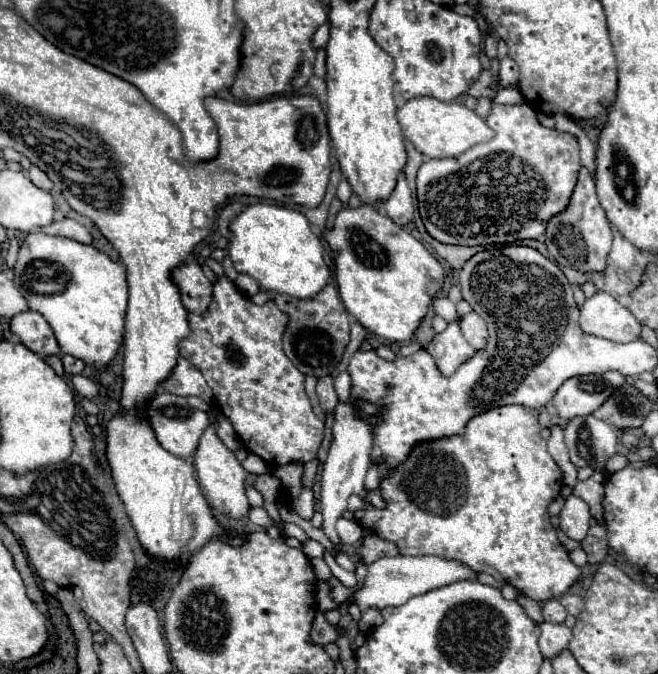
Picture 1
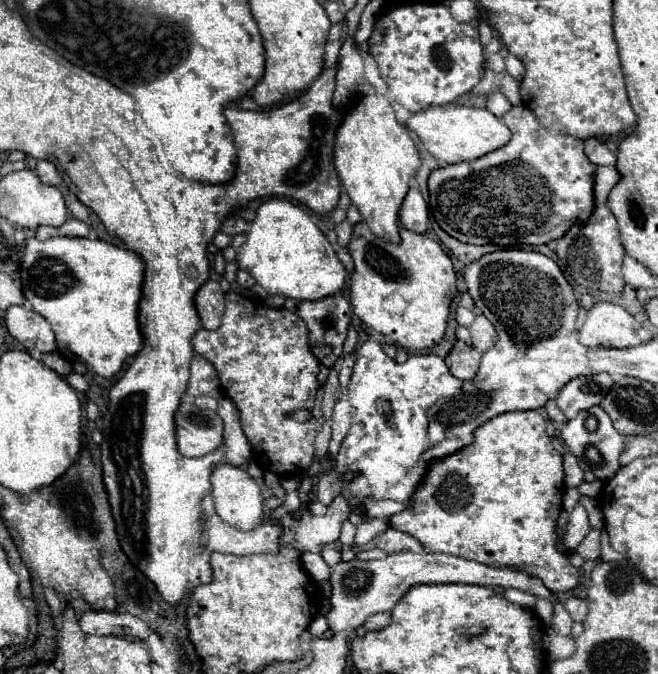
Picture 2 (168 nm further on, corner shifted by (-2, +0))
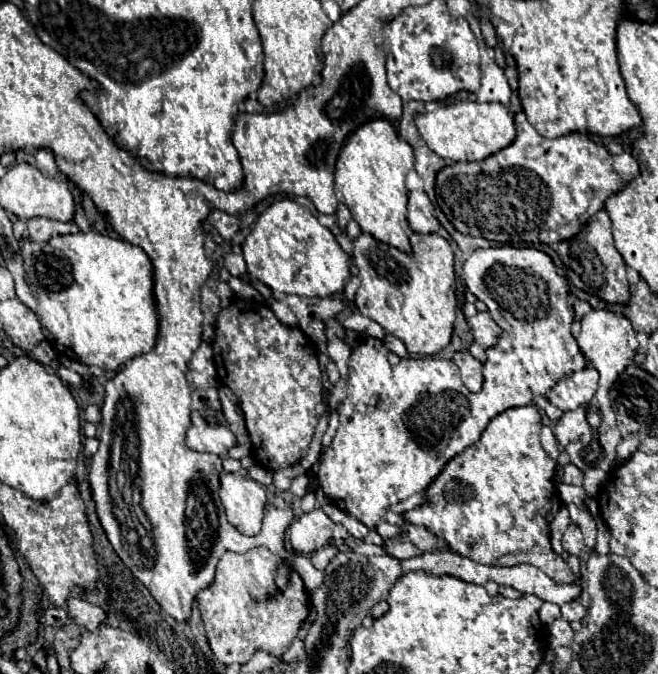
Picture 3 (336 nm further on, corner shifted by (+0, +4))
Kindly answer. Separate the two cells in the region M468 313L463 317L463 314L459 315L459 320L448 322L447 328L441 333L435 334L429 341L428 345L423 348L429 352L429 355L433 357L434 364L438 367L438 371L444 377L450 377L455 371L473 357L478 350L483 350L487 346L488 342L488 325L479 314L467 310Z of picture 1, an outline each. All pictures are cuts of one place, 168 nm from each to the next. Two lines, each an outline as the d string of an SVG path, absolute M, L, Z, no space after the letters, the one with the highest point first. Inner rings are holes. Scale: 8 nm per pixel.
M467 310L468 313L463 317L463 314L459 315L459 326L461 332L467 339L467 342L475 348L476 351L483 350L487 346L488 342L488 325L479 314Z
M459 320L448 322L447 328L435 334L423 348L433 357L434 364L444 377L453 375L476 352L461 332Z

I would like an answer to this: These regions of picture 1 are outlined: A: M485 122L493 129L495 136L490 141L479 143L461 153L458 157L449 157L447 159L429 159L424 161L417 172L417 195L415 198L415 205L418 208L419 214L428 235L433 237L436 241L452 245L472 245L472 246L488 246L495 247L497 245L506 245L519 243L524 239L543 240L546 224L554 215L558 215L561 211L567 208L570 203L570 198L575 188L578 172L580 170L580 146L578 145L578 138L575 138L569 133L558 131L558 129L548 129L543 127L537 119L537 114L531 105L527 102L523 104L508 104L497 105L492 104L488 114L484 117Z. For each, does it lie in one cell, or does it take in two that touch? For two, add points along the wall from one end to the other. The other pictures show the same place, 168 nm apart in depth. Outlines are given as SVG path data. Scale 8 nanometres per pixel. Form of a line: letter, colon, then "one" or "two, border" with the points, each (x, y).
A: one

